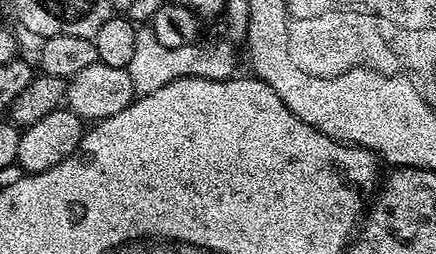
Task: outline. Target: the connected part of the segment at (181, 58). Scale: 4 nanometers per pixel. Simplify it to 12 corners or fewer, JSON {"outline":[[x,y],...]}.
{"outline":[[140,27],[127,67],[139,96],[182,76],[229,80],[236,45],[169,50]]}

